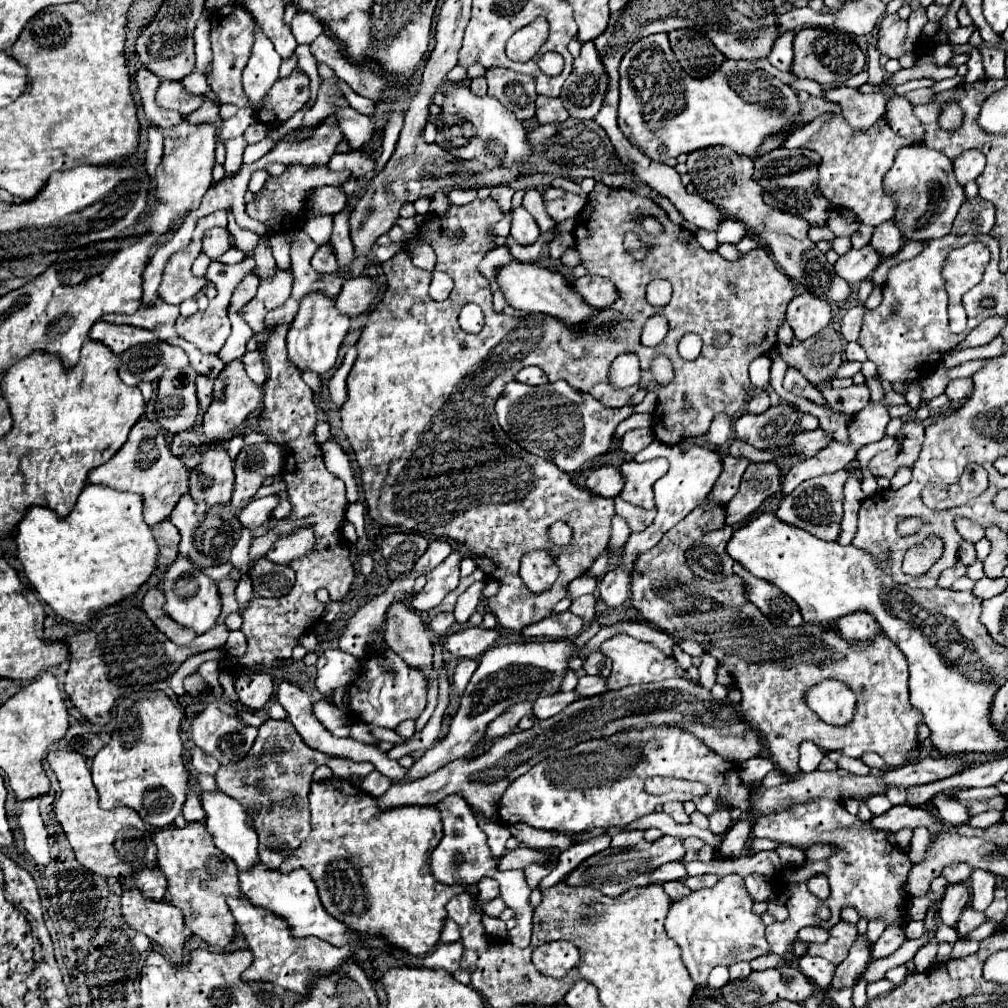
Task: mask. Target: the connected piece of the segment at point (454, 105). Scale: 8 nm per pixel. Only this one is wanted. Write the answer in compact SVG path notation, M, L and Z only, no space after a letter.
M446 83L442 93L446 99L442 113L436 119L436 127L440 127L436 143L448 153L458 159L478 159L490 169L496 165L510 165L514 161L524 163L530 157L532 147L526 141L526 127L500 101L494 101L490 95L474 95L468 83Z

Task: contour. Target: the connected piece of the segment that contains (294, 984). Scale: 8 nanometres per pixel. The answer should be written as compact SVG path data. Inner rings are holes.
M228 899L228 905L238 931L244 935L248 949L254 953L254 963L242 973L244 981L270 981L286 991L306 997L310 985L318 977L336 973L346 961L356 961L352 947L336 947L318 937L294 937L290 929L286 929L286 921L278 921L278 917L274 917L274 913L266 913L266 909L254 909L248 899Z

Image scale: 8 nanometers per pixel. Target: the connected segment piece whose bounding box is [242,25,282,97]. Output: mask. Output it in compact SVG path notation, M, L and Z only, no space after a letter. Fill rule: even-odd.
M258 25L254 31L254 37L256 41L252 47L252 57L244 69L242 81L248 97L264 97L278 79L282 57L278 57L278 53L274 51L274 45Z

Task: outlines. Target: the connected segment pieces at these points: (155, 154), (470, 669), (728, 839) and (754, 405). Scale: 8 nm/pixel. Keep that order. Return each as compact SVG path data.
M158 127L148 129L148 149L146 149L146 173L150 175L150 189L154 189L154 171L162 161L162 131Z
M462 659L460 663L458 663L458 667L456 667L456 671L454 671L454 677L452 677L452 681L454 681L454 687L458 689L458 691L464 691L464 687L468 685L468 681L470 681L470 677L474 675L474 669L478 667L478 661L476 659Z
M740 819L736 821L728 833L724 835L724 841L718 849L718 857L740 857L742 849L744 849L744 843L748 841L750 837L750 831L752 831L752 821L750 819Z
M766 391L756 393L756 395L748 401L748 411L750 411L750 413L764 413L768 407L770 407L770 399L768 399L768 393L766 393Z

